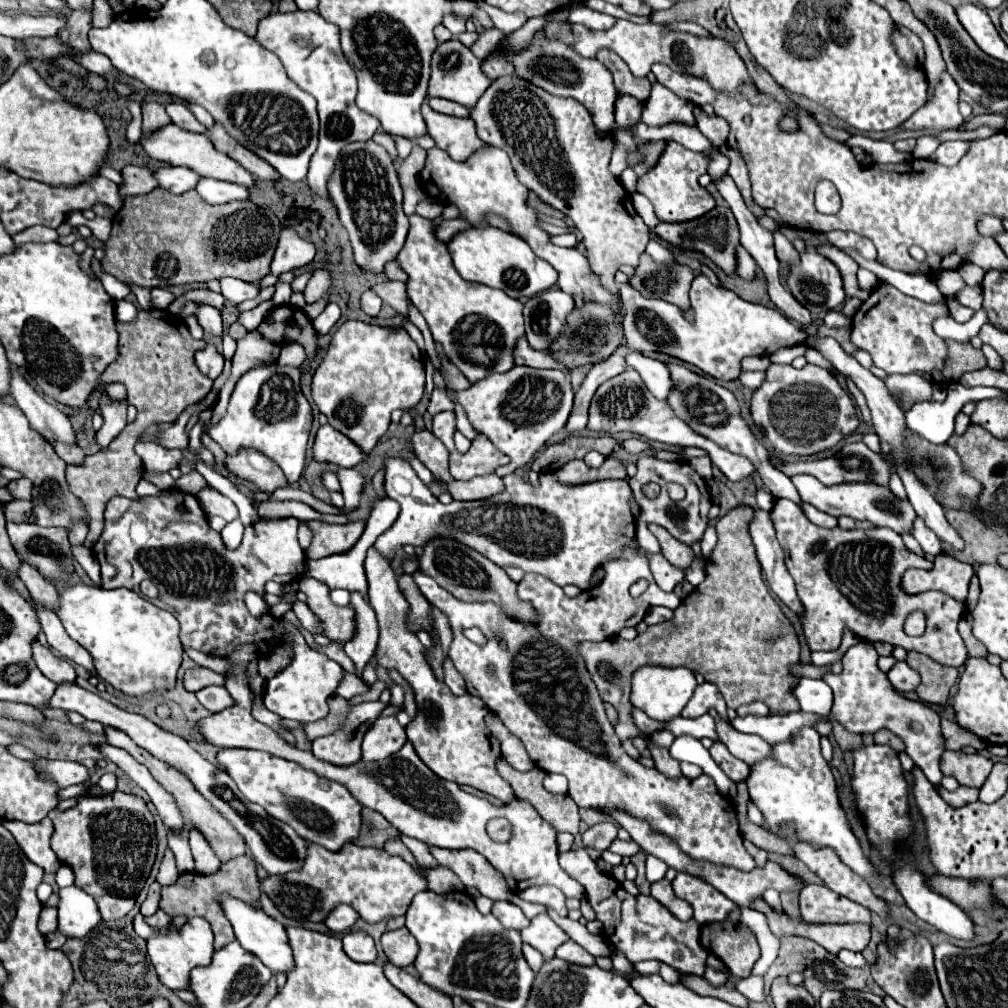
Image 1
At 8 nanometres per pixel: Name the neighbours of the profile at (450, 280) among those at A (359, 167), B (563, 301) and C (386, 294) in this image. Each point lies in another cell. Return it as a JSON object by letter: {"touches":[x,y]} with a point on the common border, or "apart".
{"A":{"touches":[405,238]},"B":{"touches":[523,318]},"C":{"touches":[407,293]}}

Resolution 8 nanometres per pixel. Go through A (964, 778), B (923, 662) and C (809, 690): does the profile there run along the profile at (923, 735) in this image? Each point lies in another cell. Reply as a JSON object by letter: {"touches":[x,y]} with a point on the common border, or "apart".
{"A":{"touches":[939,763]},"B":{"touches":[924,702]},"C":{"touches":[832,696]}}

